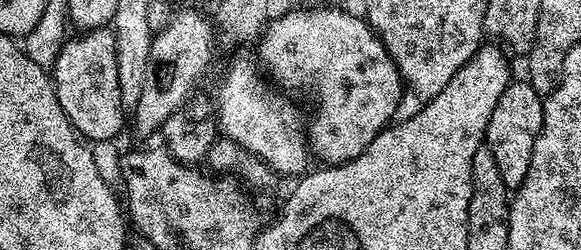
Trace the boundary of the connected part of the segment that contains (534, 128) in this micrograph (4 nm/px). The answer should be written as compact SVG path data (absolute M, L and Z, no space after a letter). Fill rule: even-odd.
M513 80L502 91L498 99L498 107L494 107L494 115L490 115L486 148L494 155L494 163L498 163L498 171L502 171L502 179L509 190L515 191L526 179L526 171L530 171L530 155L534 155L534 143L544 125L544 101L536 93L527 80Z

